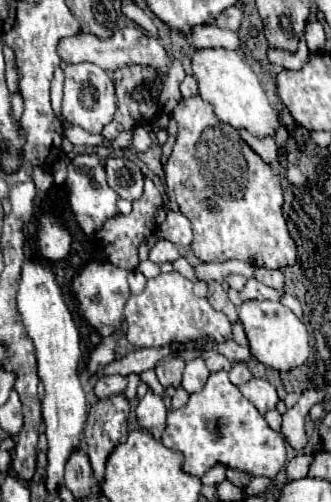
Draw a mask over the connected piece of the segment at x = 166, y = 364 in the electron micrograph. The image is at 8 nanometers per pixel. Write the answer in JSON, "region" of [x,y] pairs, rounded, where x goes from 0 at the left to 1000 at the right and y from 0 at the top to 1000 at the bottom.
{"region":[[[526,707],[526,711],[508,711],[508,715],[489,715],[477,727],[471,727],[471,747],[477,747],[477,759],[489,763],[489,771],[544,771],[544,759],[550,759],[550,743],[556,743],[556,715]]]}

